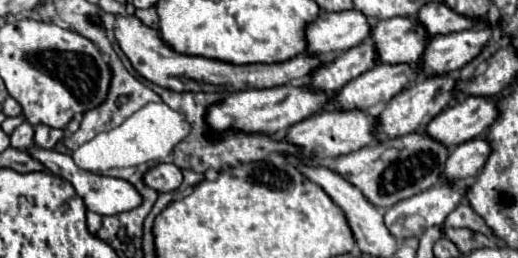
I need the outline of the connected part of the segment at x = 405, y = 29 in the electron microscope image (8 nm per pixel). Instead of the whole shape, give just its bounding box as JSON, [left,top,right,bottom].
[370,18,428,64]

